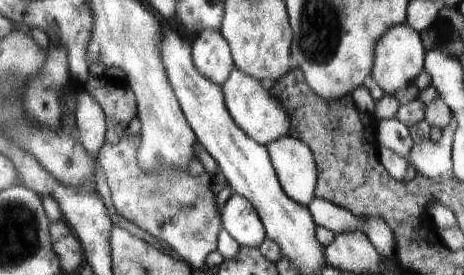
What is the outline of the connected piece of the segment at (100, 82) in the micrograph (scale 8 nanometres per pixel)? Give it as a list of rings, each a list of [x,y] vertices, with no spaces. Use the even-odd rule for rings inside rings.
[[[105,77],[89,78],[85,85],[88,93],[101,105],[106,116],[106,142],[117,144],[129,122],[135,121],[136,97],[125,84]]]

